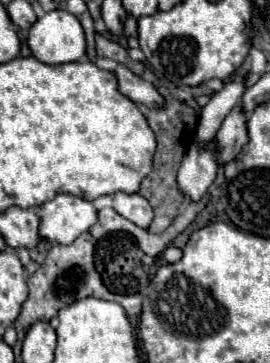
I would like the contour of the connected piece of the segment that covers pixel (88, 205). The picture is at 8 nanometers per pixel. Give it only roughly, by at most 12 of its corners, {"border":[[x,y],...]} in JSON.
{"border":[[57,194],[41,206],[41,238],[71,244],[97,222],[93,202]]}

